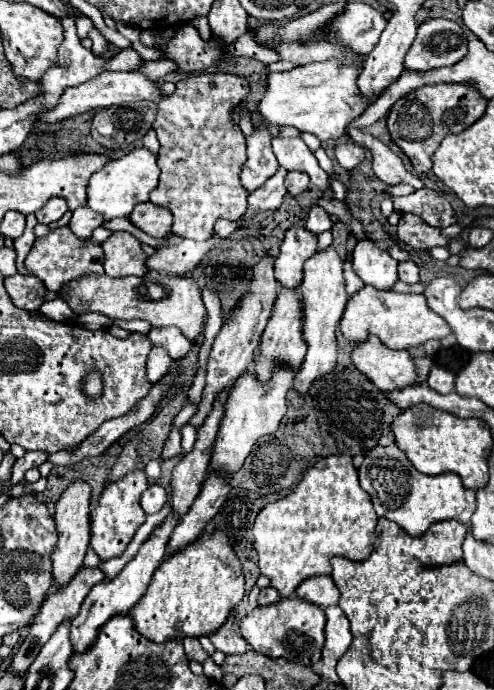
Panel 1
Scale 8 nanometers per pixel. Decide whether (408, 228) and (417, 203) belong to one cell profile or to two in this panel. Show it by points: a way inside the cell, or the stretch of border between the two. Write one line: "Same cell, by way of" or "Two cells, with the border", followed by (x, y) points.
Two cells, with the border (402, 215), (415, 214), (416, 216), (419, 216), (424, 222), (426, 222), (426, 224), (429, 224), (434, 228), (440, 229)

